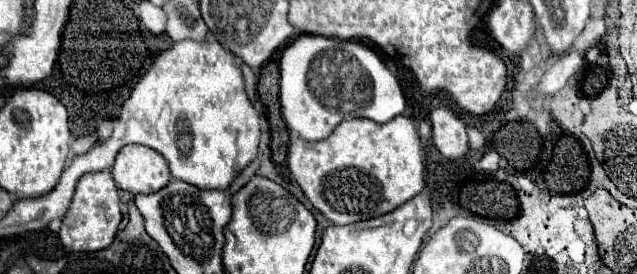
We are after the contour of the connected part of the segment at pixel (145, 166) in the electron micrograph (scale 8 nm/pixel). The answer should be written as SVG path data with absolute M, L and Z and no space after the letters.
M125 145L115 157L111 175L119 189L133 195L155 193L163 189L171 179L167 161L143 145Z

